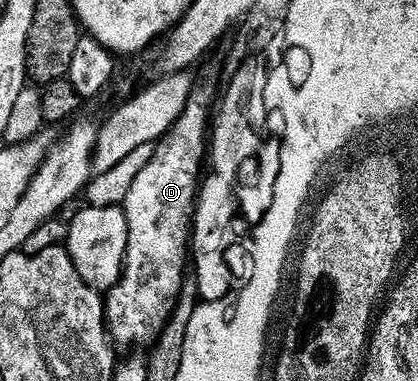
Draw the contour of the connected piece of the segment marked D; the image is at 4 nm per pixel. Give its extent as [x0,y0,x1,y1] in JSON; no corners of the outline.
[107,81,219,346]

